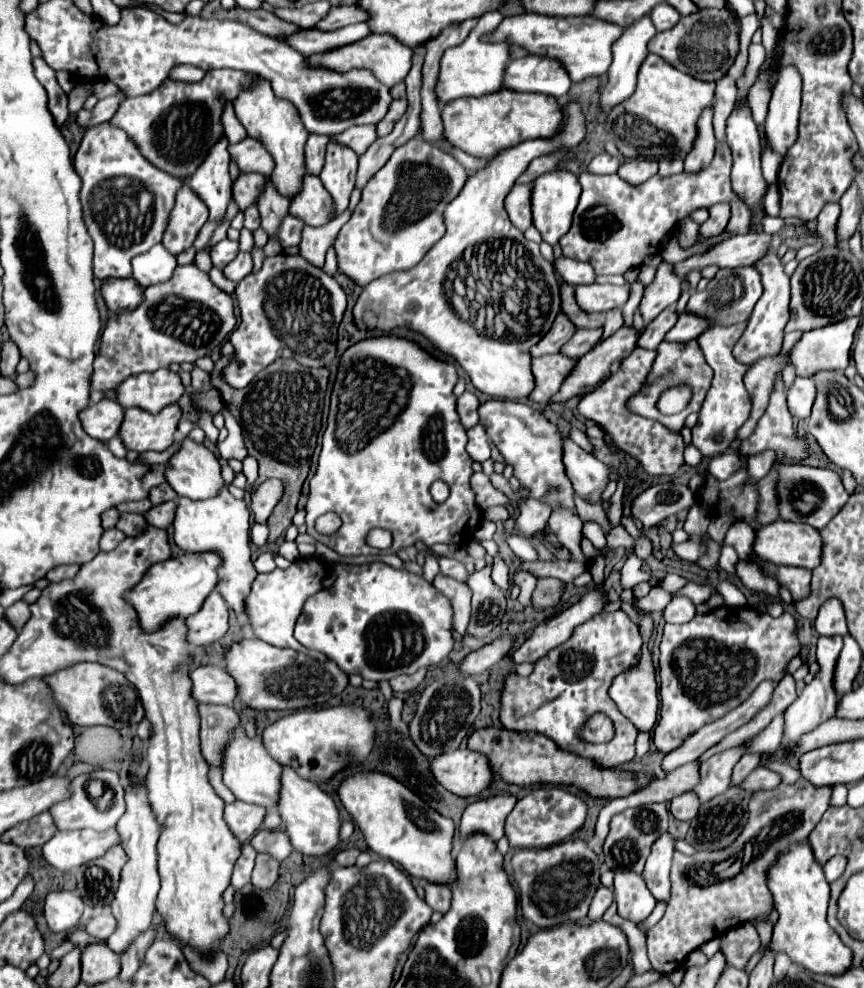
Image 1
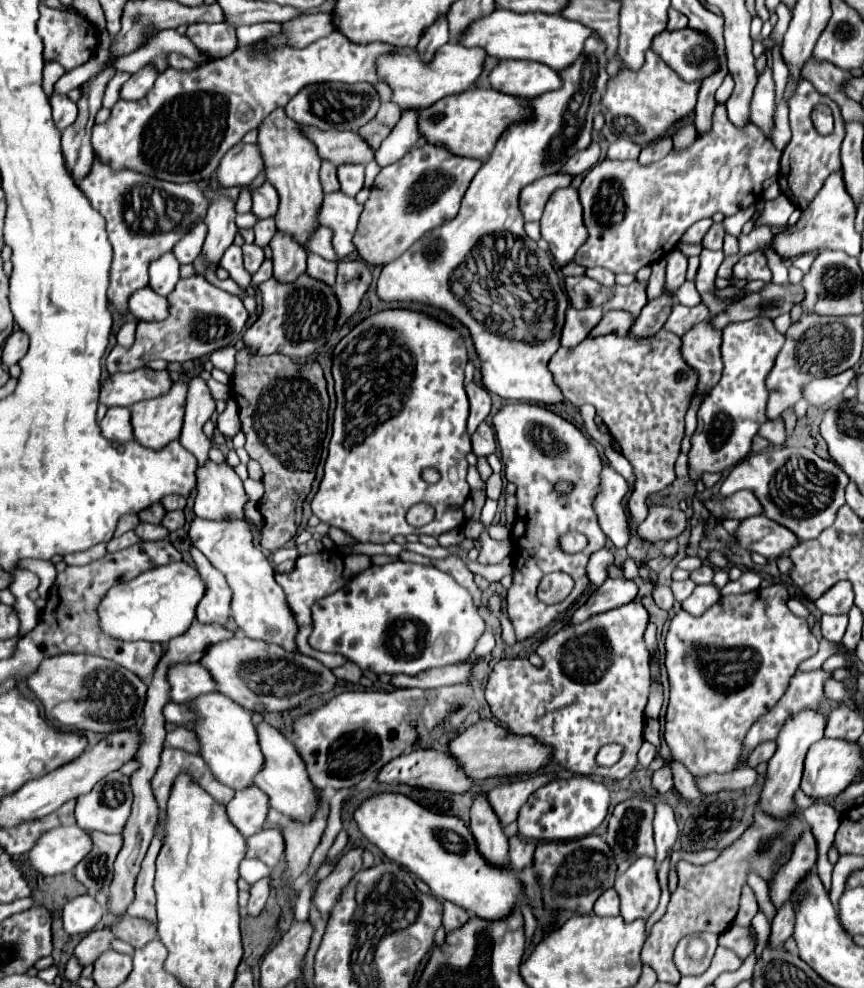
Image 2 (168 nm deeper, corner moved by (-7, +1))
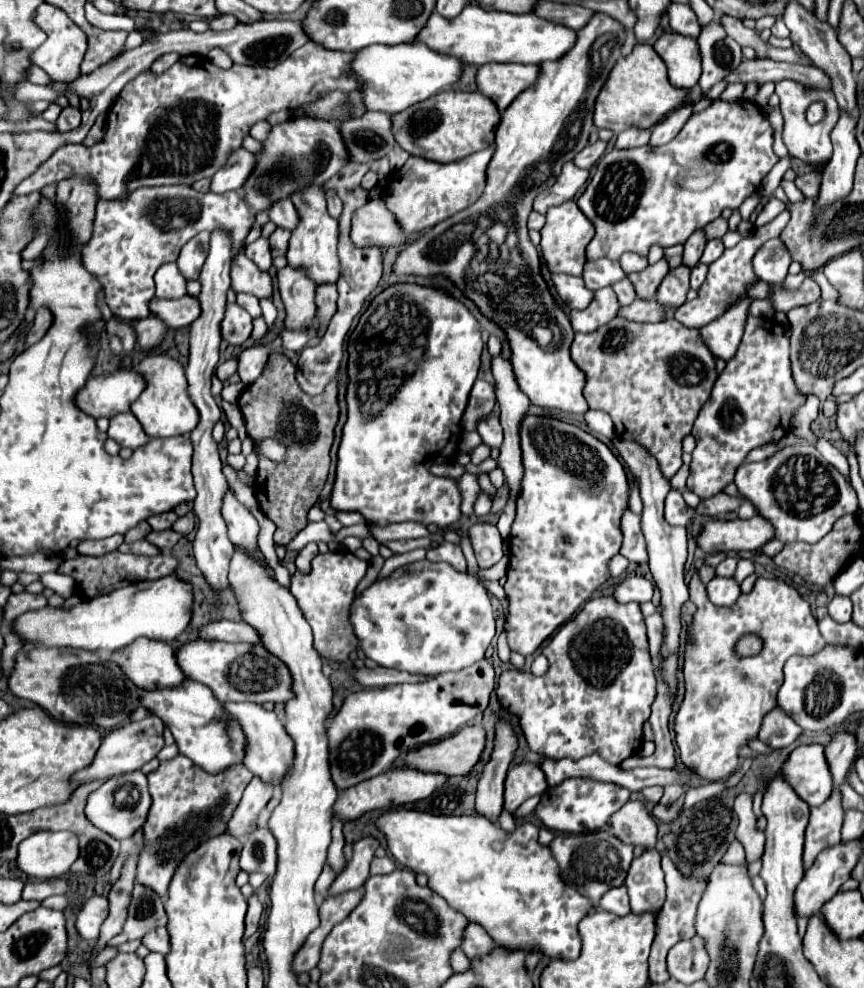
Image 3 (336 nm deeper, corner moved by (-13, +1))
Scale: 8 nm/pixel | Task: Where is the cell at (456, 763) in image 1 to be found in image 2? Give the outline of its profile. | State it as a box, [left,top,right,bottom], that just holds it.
[378,749,472,793]

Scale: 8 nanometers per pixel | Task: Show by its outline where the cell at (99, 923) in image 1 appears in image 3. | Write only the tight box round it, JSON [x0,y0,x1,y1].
[142,927,170,955]

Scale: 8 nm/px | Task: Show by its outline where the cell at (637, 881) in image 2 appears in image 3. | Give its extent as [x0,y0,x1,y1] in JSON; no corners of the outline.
[624,849,666,913]

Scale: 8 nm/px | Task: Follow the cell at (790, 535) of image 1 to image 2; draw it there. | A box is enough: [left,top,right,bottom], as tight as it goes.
[736,515,796,559]

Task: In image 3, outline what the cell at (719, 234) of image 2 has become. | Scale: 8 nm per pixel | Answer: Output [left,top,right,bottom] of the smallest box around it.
[700,239,724,265]

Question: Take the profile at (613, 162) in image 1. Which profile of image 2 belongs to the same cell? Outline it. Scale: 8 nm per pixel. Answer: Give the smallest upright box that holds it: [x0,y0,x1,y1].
[608,141,640,159]

